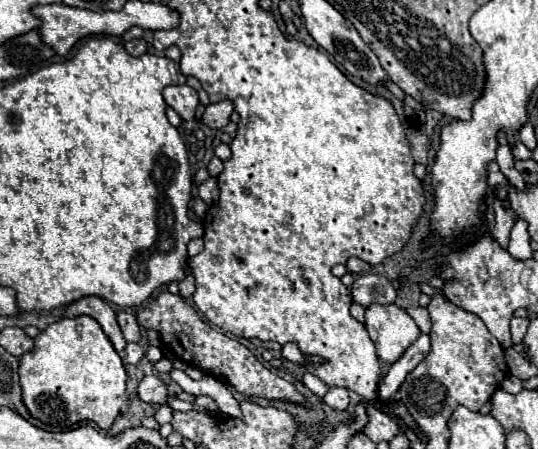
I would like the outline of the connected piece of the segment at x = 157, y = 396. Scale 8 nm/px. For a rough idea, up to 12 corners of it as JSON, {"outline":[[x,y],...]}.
{"outline":[[153,375],[139,382],[137,394],[149,404],[167,404],[169,390]]}

